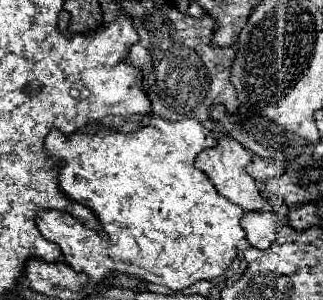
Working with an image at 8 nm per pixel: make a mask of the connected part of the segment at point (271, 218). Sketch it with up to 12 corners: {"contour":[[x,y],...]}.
{"contour":[[272,210],[246,212],[242,228],[254,248],[268,248],[278,220]]}

